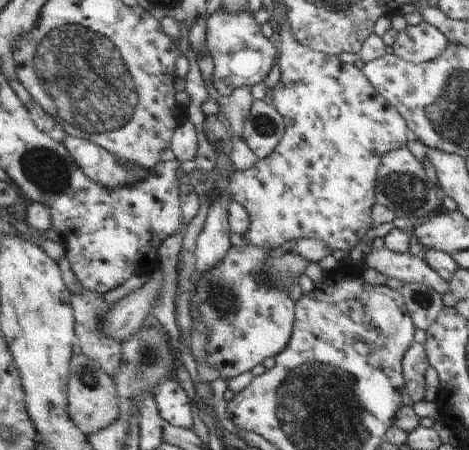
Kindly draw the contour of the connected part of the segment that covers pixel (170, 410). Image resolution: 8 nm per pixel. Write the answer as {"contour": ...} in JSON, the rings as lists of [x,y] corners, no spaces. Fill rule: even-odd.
{"contour":[[[170,377],[162,381],[162,385],[156,391],[156,403],[160,407],[160,415],[168,421],[168,425],[182,427],[182,429],[192,429],[192,407],[186,391],[182,385]]]}

